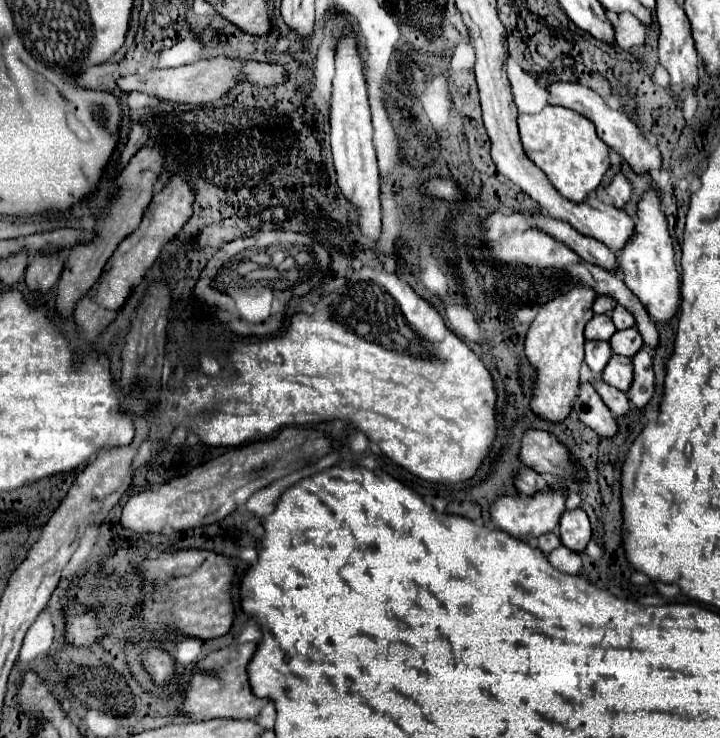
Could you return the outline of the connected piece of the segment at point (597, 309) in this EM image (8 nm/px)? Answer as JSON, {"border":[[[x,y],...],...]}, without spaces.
{"border":[[[598,295],[596,297],[596,303],[592,305],[594,313],[612,313],[612,309],[616,307],[616,301],[608,295]]]}

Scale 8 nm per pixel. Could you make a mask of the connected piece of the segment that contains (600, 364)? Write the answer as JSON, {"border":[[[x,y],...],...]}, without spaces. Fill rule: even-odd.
{"border":[[[586,341],[584,343],[586,349],[586,363],[592,369],[594,375],[600,375],[602,369],[606,367],[608,359],[612,357],[612,349],[608,341]]]}

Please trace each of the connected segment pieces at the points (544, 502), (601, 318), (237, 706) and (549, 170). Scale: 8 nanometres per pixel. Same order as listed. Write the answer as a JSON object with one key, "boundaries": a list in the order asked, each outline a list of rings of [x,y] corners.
{"boundaries":[[[[552,487],[552,493],[538,493],[536,497],[524,497],[524,499],[502,497],[492,503],[490,517],[502,531],[526,541],[530,537],[540,537],[544,533],[550,533],[558,525],[562,513],[564,513],[564,501],[566,501],[564,493],[554,487]]],[[[594,315],[588,321],[588,325],[584,329],[584,335],[610,335],[612,337],[614,331],[616,331],[616,327],[614,327],[610,315]]],[[[256,643],[230,645],[226,649],[214,651],[202,661],[196,663],[192,671],[190,685],[184,693],[184,703],[178,713],[188,717],[190,721],[208,721],[210,717],[232,717],[232,719],[256,719],[260,709],[268,703],[266,699],[258,699],[250,691],[250,683],[246,677],[246,665],[252,659]]],[[[546,105],[540,113],[518,115],[518,125],[526,155],[534,161],[536,167],[546,173],[546,177],[562,197],[580,203],[590,191],[600,185],[604,173],[610,167],[606,155],[608,147],[596,135],[596,127],[592,125],[592,121],[588,121],[584,115],[572,109]]]]}

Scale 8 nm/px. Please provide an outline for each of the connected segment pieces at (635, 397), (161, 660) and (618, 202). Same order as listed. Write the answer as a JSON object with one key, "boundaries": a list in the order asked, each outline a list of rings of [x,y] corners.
{"boundaries":[[[[640,349],[636,357],[632,357],[634,379],[628,391],[628,399],[634,407],[644,407],[654,391],[654,373],[652,373],[652,357],[646,349]]],[[[148,651],[144,655],[144,665],[158,685],[166,685],[168,677],[174,671],[174,661],[162,651]]],[[[620,171],[620,173],[614,175],[612,183],[604,187],[604,191],[606,191],[606,195],[612,199],[612,207],[622,209],[622,207],[632,199],[634,187],[632,187],[632,181]]]]}

